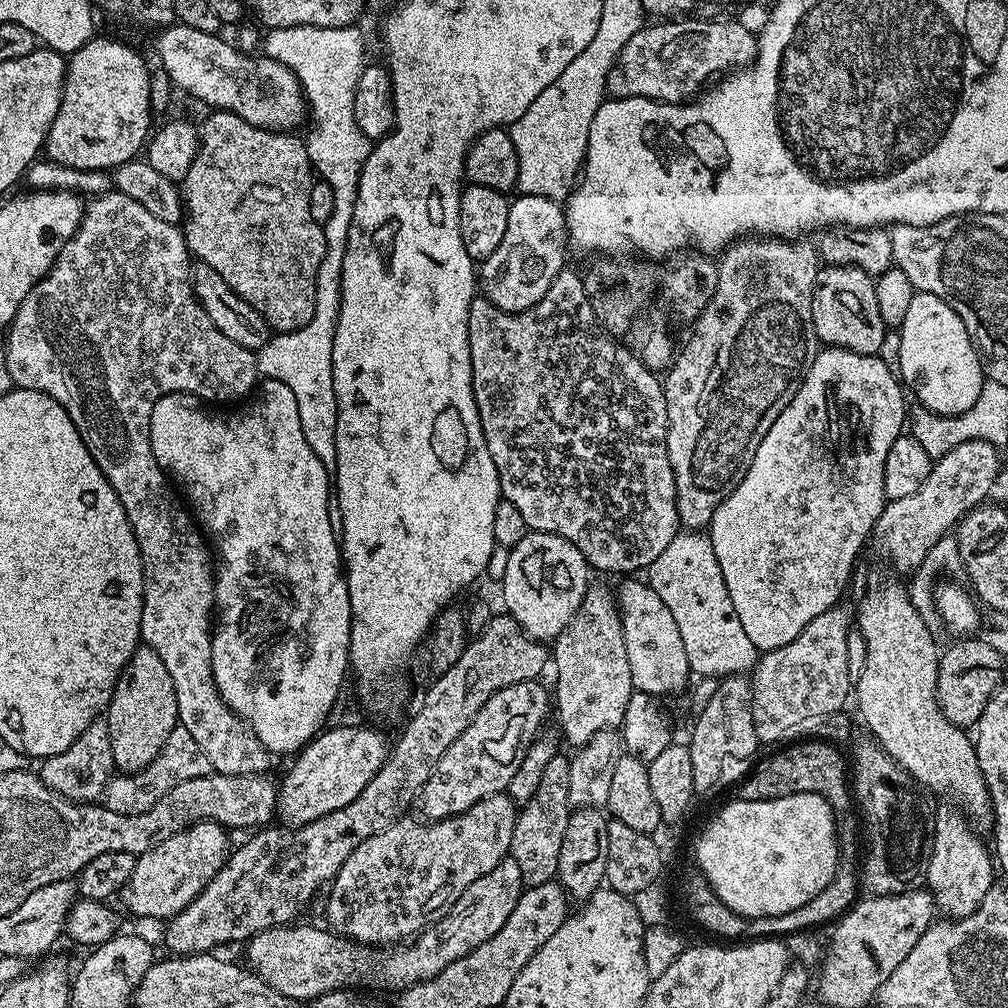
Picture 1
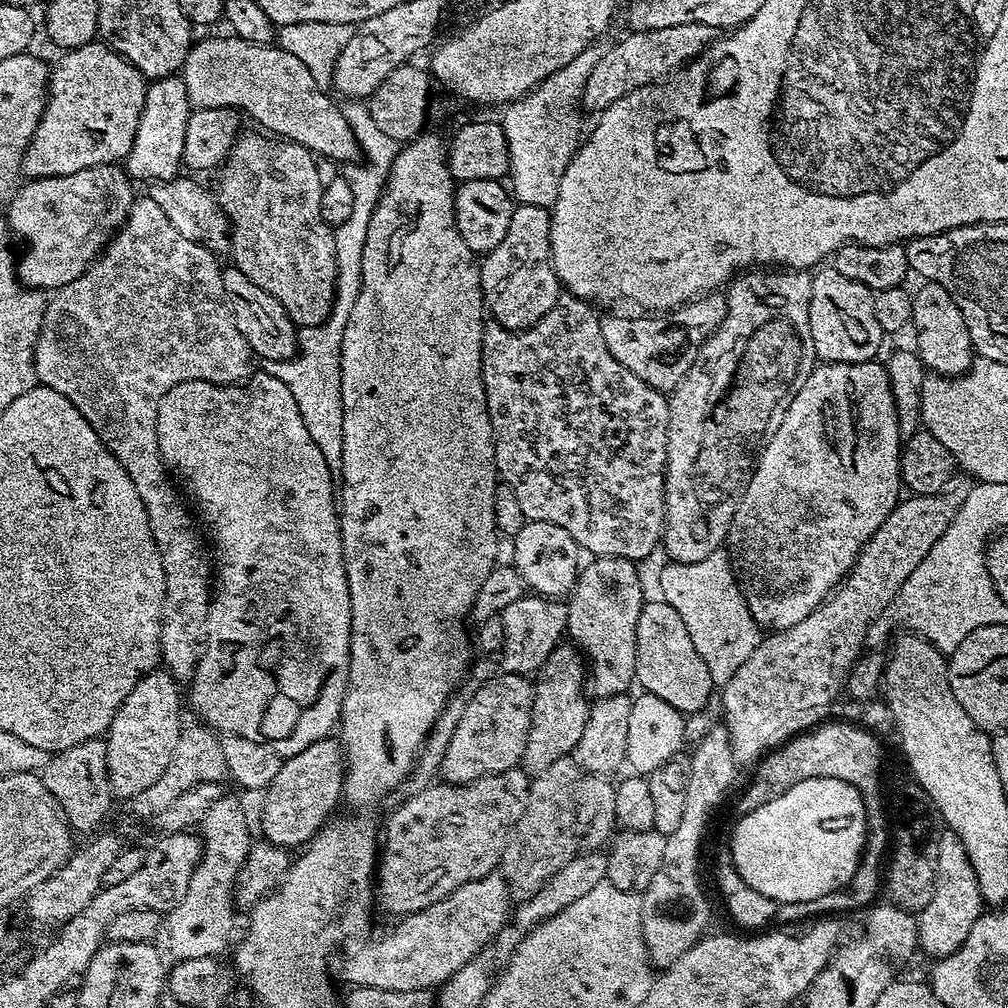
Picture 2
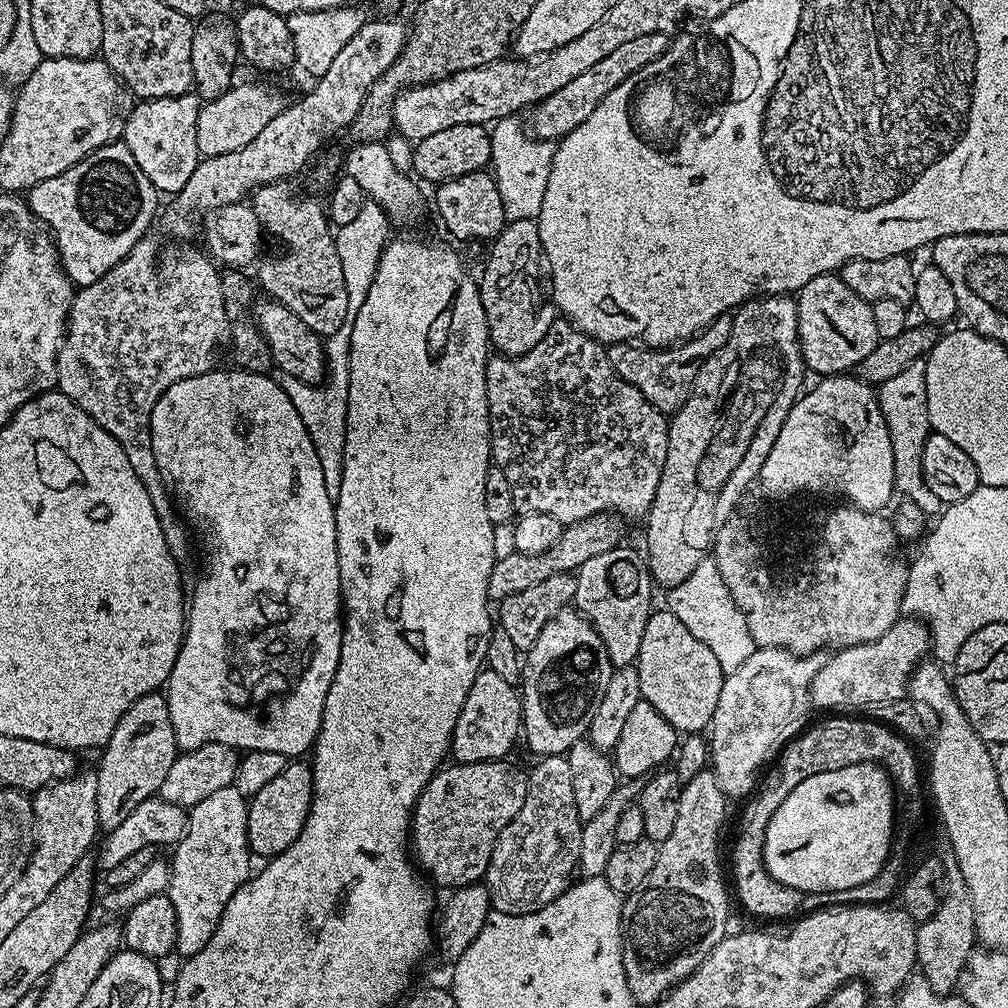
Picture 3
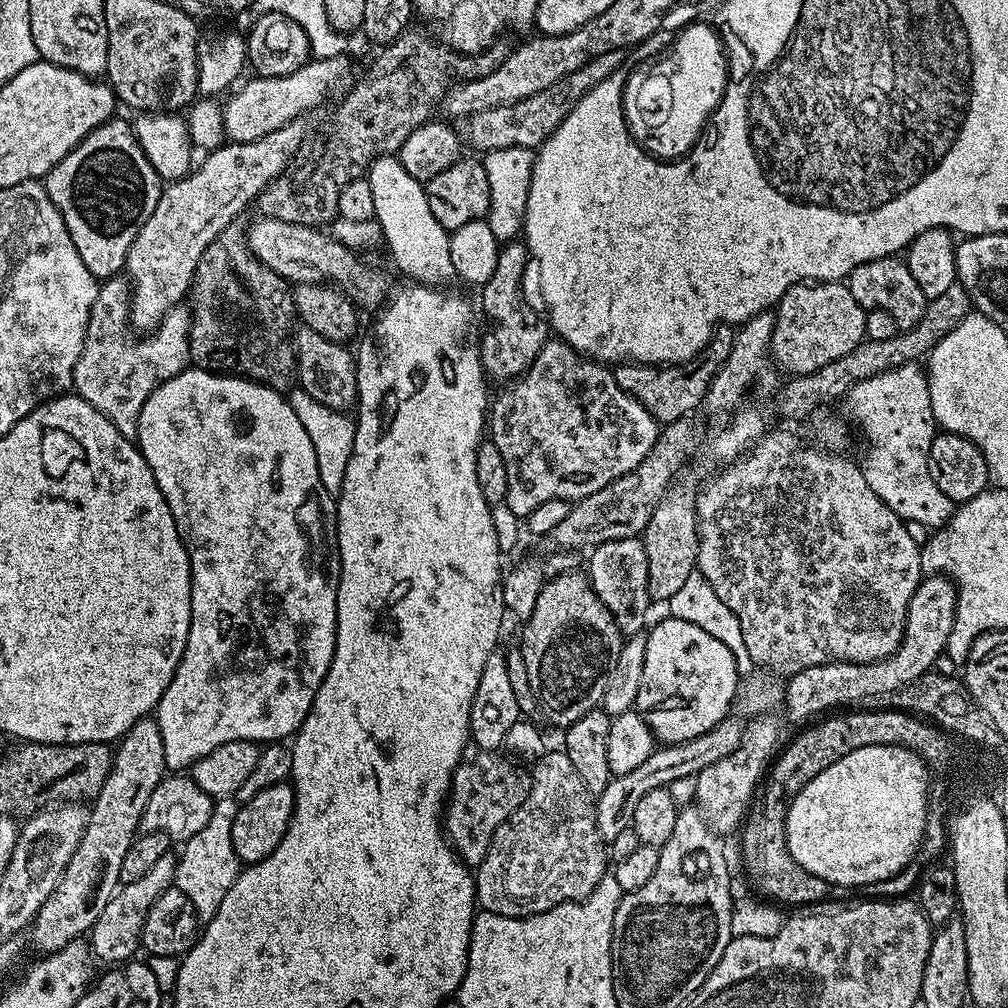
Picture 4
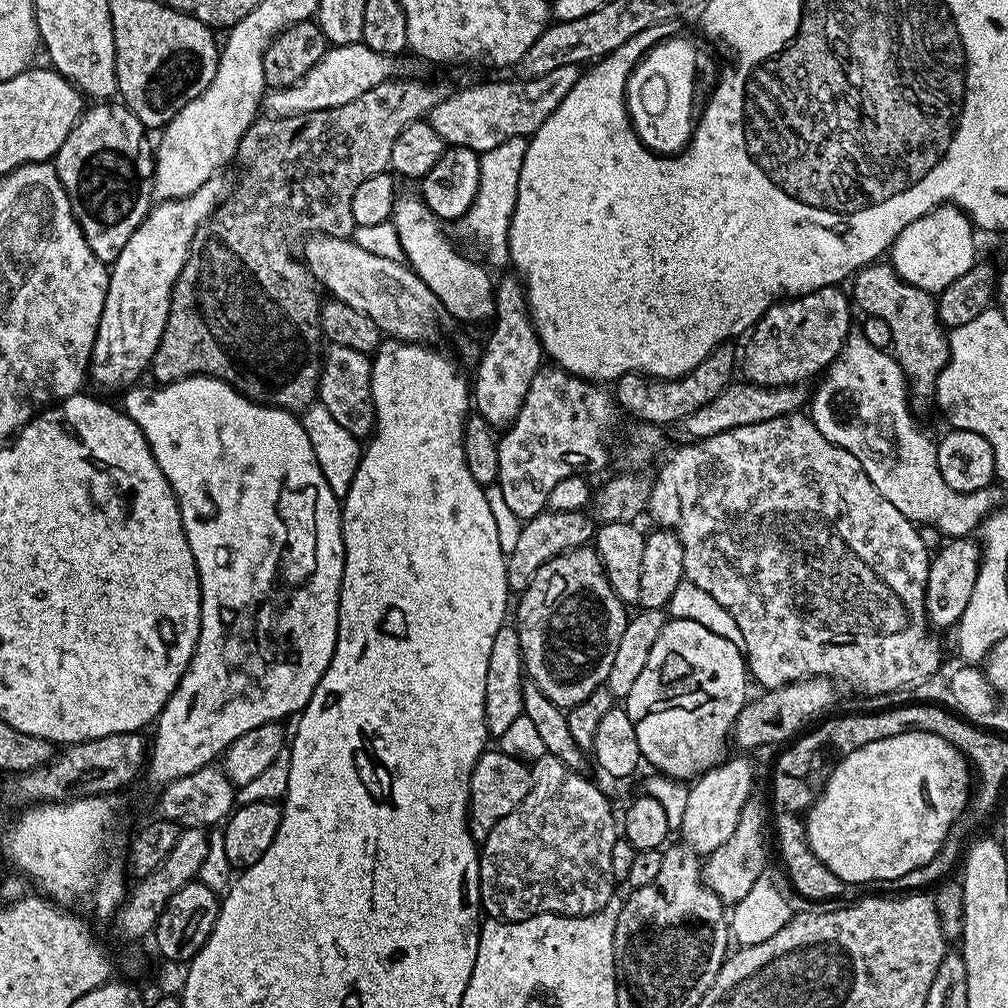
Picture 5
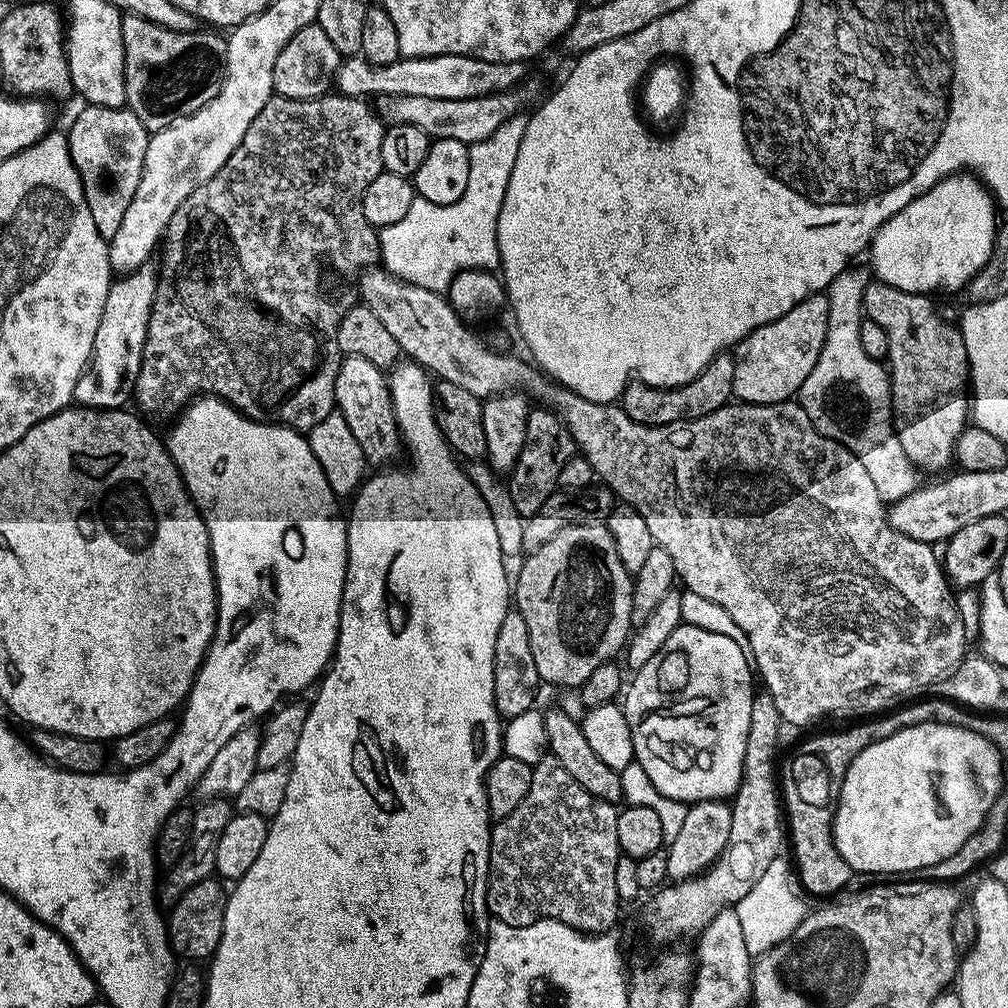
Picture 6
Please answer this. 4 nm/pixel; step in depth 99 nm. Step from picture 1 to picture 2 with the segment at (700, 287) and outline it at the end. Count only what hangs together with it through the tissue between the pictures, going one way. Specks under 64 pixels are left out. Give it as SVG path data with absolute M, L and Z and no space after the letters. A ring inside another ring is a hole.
M719 291L707 292L692 300L689 304L681 304L679 308L667 314L636 314L640 316L600 316L600 329L602 330L602 342L606 342L606 350L614 357L614 362L626 366L630 374L642 378L646 386L650 386L659 392L670 394L686 378L686 370L694 362L696 352L710 333L716 332L722 326L724 317L725 297Z

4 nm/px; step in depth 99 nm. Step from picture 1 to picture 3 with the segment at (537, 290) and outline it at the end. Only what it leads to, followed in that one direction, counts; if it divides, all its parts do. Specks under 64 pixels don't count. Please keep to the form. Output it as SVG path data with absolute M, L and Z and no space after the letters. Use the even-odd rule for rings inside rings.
M510 220L491 241L488 261L484 273L478 276L478 287L482 298L482 310L486 310L488 339L497 353L506 356L521 356L550 330L558 313L551 303L540 301L536 293L536 271L542 268L540 235L535 220Z

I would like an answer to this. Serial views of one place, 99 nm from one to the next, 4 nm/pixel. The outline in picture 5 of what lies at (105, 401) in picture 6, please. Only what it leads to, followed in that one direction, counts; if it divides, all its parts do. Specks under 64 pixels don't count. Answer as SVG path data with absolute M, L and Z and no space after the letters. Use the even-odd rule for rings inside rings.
M224 174L212 176L205 184L198 186L194 194L183 196L177 200L161 200L149 208L145 218L130 234L130 242L122 246L122 254L110 266L108 273L108 289L106 302L102 310L102 318L98 322L98 334L94 338L92 363L90 365L90 380L100 388L127 389L135 385L140 375L149 371L154 354L158 350L158 342L162 342L162 330L166 330L166 318L172 301L172 288L176 279L182 274L182 266L192 247L196 231L204 225L205 220L228 199L230 183Z

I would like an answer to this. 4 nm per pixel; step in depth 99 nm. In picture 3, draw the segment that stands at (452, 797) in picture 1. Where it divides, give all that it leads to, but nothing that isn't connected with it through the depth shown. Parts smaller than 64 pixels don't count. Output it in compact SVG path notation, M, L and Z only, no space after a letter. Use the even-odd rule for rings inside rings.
M481 670L474 678L474 686L470 686L470 694L466 694L466 702L458 714L458 722L452 731L450 756L455 763L473 764L487 760L503 760L508 751L515 746L522 732L522 696L510 682L505 682L491 670Z

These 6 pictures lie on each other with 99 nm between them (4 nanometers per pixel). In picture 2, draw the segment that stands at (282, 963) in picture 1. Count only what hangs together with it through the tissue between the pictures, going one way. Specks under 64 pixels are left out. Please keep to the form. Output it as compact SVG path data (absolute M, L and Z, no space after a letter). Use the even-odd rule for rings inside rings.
M499 871L491 872L458 886L434 906L426 906L426 910L407 913L393 932L373 940L361 939L357 948L345 954L340 976L348 986L387 992L439 989L499 934L509 916L510 897L504 877Z

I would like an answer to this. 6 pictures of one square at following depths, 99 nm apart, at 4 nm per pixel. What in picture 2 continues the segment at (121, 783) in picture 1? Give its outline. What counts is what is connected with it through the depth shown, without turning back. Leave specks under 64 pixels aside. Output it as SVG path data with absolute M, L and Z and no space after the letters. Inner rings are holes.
M195 723L189 728L188 725L181 727L178 746L174 746L174 754L170 757L170 766L162 770L162 775L147 790L142 790L127 800L126 808L129 808L138 819L151 821L160 816L162 810L166 810L166 806L172 805L174 798L186 794L186 790L199 784L220 784L228 776L226 760L222 754L221 737L203 723Z

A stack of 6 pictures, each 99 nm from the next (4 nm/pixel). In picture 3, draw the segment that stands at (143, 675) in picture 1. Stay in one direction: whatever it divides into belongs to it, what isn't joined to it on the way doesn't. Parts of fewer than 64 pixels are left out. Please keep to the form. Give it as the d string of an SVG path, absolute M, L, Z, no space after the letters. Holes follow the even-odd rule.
M159 691L138 698L138 702L134 702L130 710L118 718L114 734L110 734L108 743L99 753L100 765L95 765L94 768L98 782L100 828L109 830L118 826L139 803L155 797L162 782L166 782L166 774L170 771L170 766L174 766L177 755L167 699Z

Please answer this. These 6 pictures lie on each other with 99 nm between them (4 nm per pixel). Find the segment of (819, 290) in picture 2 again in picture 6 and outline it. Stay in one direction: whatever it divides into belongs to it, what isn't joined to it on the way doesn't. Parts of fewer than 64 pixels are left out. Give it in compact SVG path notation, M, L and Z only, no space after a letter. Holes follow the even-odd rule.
M824 294L807 296L794 306L794 310L786 310L782 318L758 326L758 330L741 340L734 349L733 397L742 404L777 404L793 399L810 370L814 370L827 333L828 297Z

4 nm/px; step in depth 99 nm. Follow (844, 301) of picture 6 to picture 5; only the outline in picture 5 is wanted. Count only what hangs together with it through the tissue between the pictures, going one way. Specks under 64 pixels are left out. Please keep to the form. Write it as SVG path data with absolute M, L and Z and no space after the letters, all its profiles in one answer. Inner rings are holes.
M849 335L848 341L836 355L835 362L823 373L820 382L810 396L812 421L826 439L854 454L854 458L862 462L866 478L874 482L874 490L878 490L878 494L882 494L882 498L891 502L908 520L920 526L937 524L945 532L945 537L964 538L975 533L985 517L1005 503L1005 489L996 482L989 484L982 492L955 492L946 486L942 470L938 470L936 444L916 425L916 420L912 417L914 408L910 403L908 380L891 351L870 346L870 342L866 342L862 335Z

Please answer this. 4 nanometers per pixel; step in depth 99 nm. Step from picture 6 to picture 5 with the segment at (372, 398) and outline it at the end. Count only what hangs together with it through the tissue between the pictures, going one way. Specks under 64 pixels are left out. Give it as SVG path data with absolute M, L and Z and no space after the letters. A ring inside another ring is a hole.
M331 345L320 362L318 402L330 410L336 421L357 438L371 437L376 423L372 405L372 362L369 353L350 350L350 346Z

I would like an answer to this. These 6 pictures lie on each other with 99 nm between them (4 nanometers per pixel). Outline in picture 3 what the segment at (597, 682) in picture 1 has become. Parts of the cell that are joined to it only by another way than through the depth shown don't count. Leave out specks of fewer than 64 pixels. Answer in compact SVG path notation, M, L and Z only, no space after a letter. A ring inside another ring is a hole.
M617 546L587 559L575 573L574 579L575 607L581 616L592 621L594 630L598 630L613 665L616 668L635 665L636 655L642 646L642 634L646 634L646 622L654 608L654 585L645 557L641 553L639 556L632 548Z

